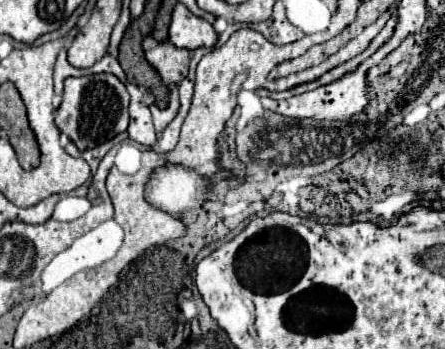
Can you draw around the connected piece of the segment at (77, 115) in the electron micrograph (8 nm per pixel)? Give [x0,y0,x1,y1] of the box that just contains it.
[55,74,129,152]

